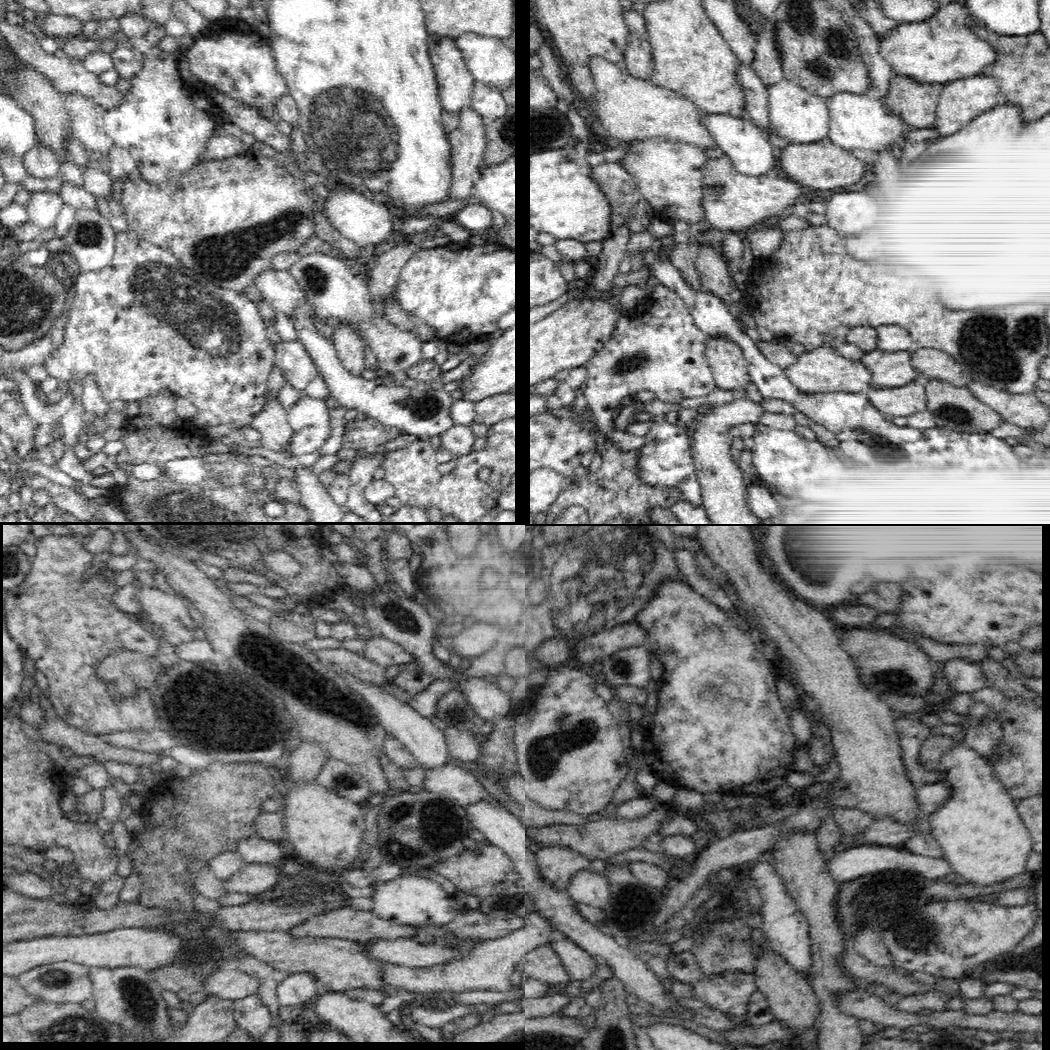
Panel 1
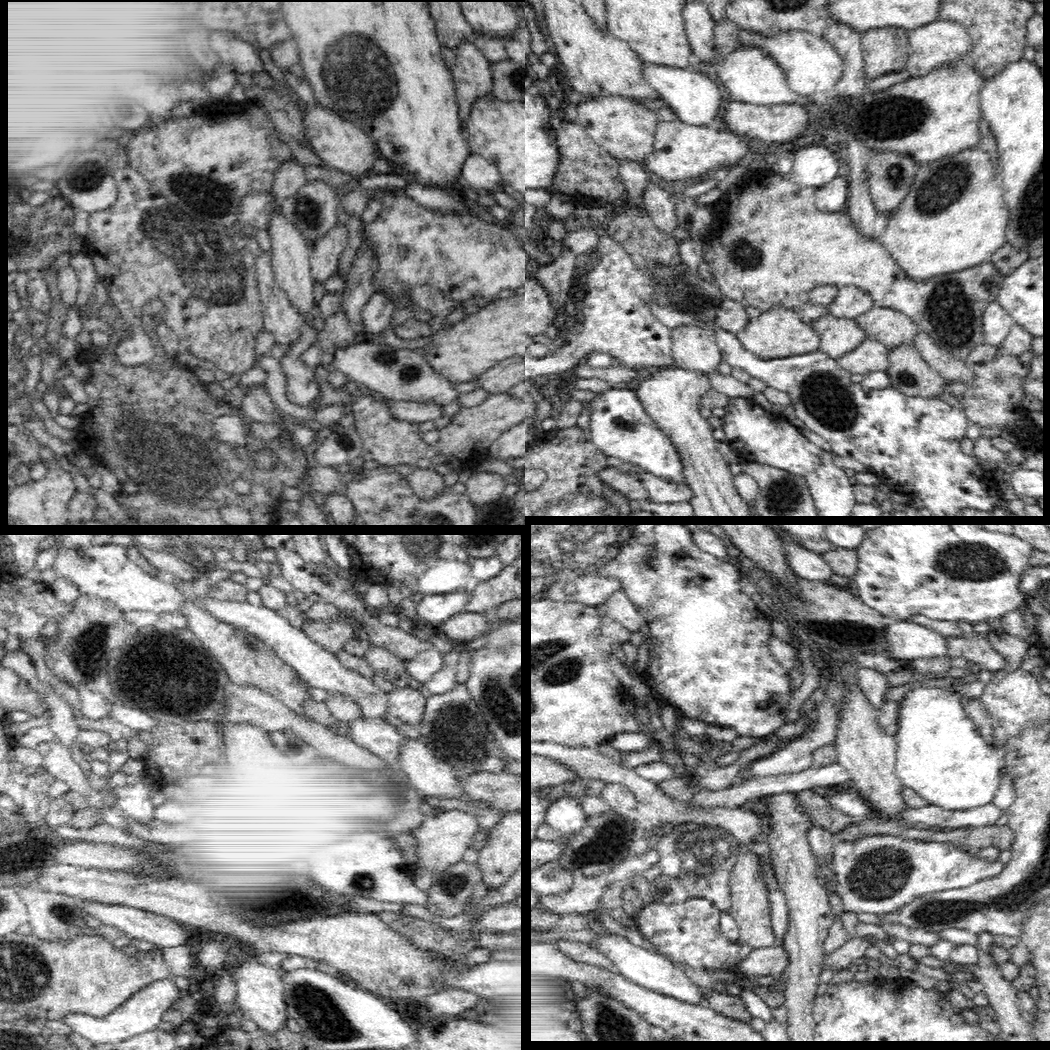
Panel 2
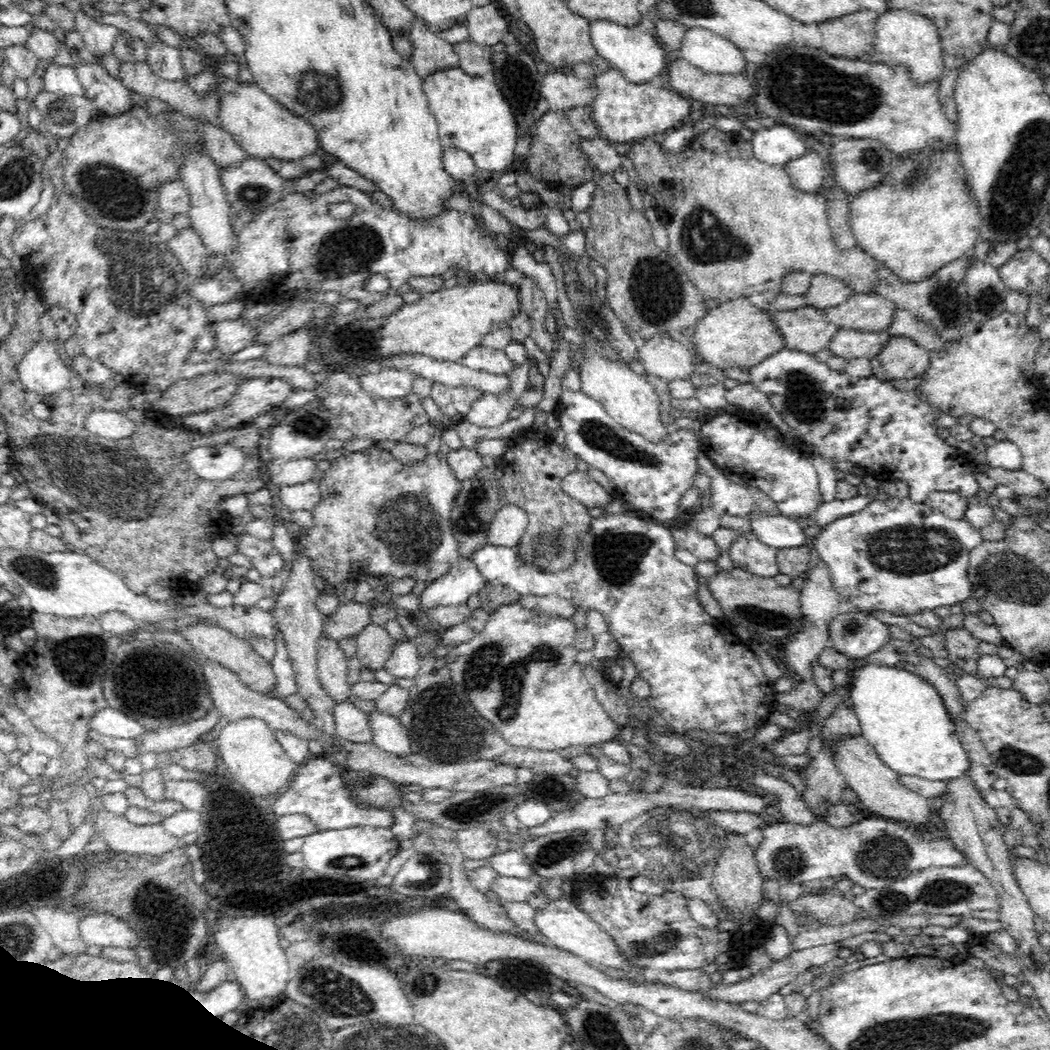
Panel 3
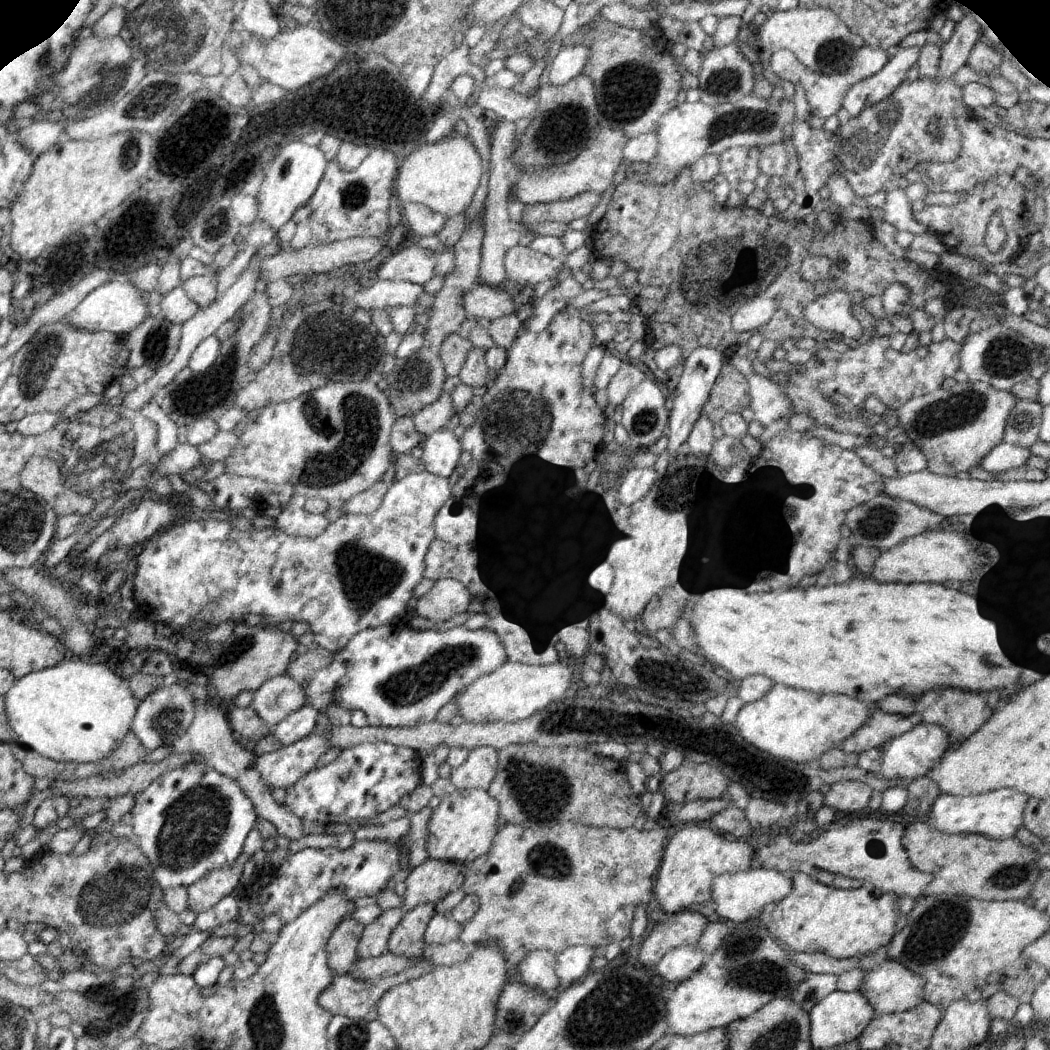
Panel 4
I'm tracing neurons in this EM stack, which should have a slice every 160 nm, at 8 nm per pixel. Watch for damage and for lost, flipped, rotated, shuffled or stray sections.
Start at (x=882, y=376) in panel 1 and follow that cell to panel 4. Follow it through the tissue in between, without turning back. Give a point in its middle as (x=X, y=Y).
(x=430, y=881)

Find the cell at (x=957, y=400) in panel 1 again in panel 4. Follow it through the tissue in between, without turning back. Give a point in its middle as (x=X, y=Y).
(x=340, y=949)

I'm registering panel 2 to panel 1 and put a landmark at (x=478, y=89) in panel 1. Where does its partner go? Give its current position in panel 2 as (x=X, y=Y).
(x=476, y=30)

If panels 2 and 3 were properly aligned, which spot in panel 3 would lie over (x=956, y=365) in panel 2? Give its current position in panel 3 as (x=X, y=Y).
(x=951, y=342)

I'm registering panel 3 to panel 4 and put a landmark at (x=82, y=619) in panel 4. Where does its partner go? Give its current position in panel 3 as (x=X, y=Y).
(x=824, y=755)

